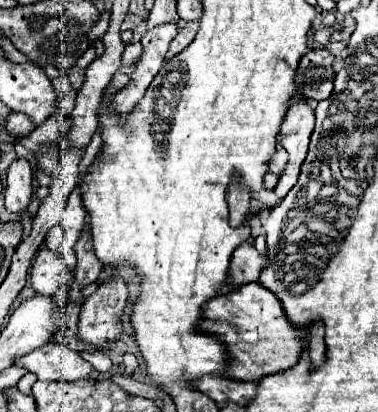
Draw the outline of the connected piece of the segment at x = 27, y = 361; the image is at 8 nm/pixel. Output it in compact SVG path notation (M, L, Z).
M50 340L46 346L16 360L18 366L36 374L38 380L94 380L96 370L78 352Z

